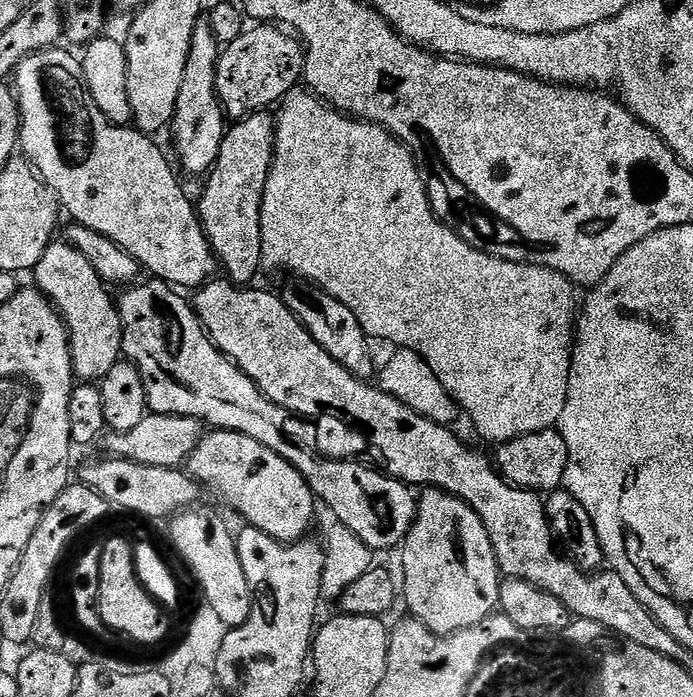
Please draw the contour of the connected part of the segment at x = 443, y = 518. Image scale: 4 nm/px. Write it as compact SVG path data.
M428 490L423 494L425 496L421 495L416 505L416 521L412 523L402 545L402 600L408 603L412 611L409 613L431 632L437 632L439 636L451 636L454 632L473 628L499 609L502 573L490 542L490 534L472 507L449 492Z

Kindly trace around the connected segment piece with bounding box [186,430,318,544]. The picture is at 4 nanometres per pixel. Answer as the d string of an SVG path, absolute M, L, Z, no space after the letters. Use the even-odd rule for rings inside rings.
M221 430L204 434L200 444L186 461L186 471L205 489L213 488L248 523L245 525L251 526L255 531L264 532L270 538L279 540L281 544L295 544L311 533L308 531L312 528L318 501L310 486L302 478L302 474L298 474L298 470L294 470L294 466L286 462L284 455L279 456L274 450L256 442L254 438L247 437L246 434Z

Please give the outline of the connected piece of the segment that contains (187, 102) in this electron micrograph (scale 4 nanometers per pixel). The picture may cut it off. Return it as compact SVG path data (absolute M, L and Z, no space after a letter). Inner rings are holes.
M202 22L194 30L194 42L190 46L190 58L186 60L186 78L178 92L176 113L170 125L170 133L176 144L176 154L182 162L207 162L213 164L221 152L222 138L226 131L226 117L220 99L216 97L216 67L220 61L222 46L214 38L214 30Z

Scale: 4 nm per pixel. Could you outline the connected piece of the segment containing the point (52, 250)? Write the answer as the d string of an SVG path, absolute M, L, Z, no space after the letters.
M53 242L48 245L46 254L37 262L34 269L35 287L39 288L45 296L51 300L56 307L60 317L64 319L64 326L68 330L68 345L72 355L72 375L80 382L99 382L114 370L114 366L121 363L123 353L123 324L120 321L120 309L117 301L112 300L109 285L105 284L104 279L86 262L86 254L74 250L74 246L67 242Z

